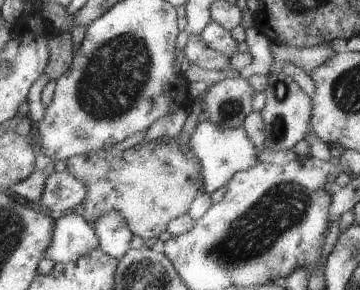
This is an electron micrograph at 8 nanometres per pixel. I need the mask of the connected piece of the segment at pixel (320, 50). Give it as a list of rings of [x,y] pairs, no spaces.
[[[274,40],[271,44],[273,56],[279,62],[292,62],[296,64],[299,69],[305,72],[315,72],[321,64],[325,64],[329,58],[333,58],[336,54],[331,48],[331,44],[319,44],[311,48],[299,48],[291,45],[279,44]]]

